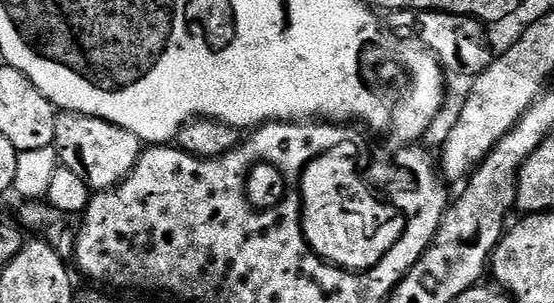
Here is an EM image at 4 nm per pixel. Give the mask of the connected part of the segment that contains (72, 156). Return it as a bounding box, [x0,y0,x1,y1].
[54,112,141,192]

